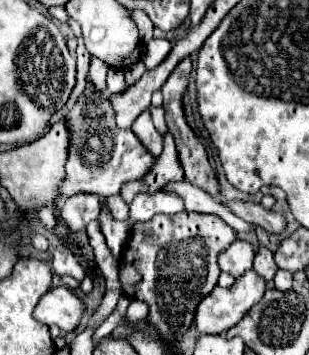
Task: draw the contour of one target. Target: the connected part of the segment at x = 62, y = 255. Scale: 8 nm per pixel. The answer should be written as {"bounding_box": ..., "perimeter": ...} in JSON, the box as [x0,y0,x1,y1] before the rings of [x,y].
{"bounding_box":[51,244,85,280],"perimeter":[[[59,244],[53,254],[51,254],[51,266],[53,266],[53,272],[59,274],[59,276],[73,276],[75,280],[83,280],[85,278],[85,272],[81,268],[81,264],[77,262],[77,258],[73,258],[73,252],[65,246],[65,244]]]}

